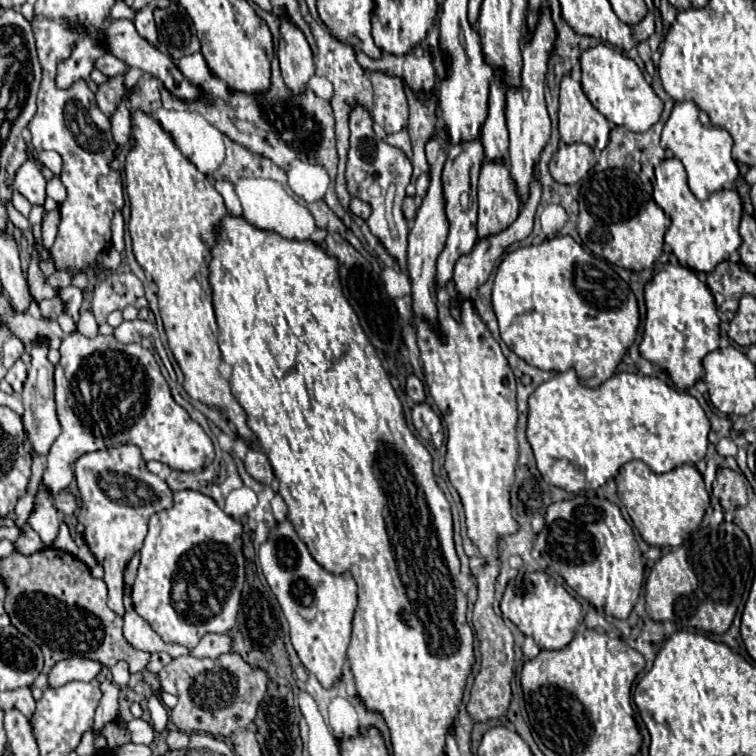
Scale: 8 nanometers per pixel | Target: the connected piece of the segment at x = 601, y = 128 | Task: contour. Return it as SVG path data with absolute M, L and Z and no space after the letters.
M570 77L560 83L558 131L568 145L584 143L598 151L608 145L608 119L588 101L580 83Z

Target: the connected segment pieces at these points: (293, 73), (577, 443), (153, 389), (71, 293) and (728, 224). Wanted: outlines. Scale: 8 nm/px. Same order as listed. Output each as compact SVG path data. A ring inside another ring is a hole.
M284 23L284 27L280 27L278 59L286 87L296 95L304 93L316 67L304 33L298 27L292 27L292 23Z
M576 371L556 373L552 379L536 387L528 397L528 423L526 439L534 451L536 467L542 479L568 493L584 489L598 489L608 479L618 475L618 469L634 459L644 461L654 473L666 473L674 467L704 459L708 449L710 423L698 401L680 393L656 377L640 377L634 373L618 373L602 383L598 389L588 389L578 383Z
M78 331L64 337L62 359L56 365L56 411L62 433L48 451L48 465L42 483L52 495L60 493L74 479L74 461L88 453L124 443L140 447L144 461L160 461L170 469L198 471L214 461L214 445L204 429L190 419L170 393L170 387L152 355L140 343L124 345L114 335L92 339Z
M60 289L60 295L64 295L64 303L68 303L66 313L76 319L78 309L82 307L82 299L84 299L82 289Z
M664 159L654 170L654 201L658 207L664 209L664 213L672 219L668 231L666 231L666 243L672 247L672 253L678 257L678 263L682 267L690 267L692 271L710 273L718 263L728 261L728 257L740 247L742 237L738 233L740 217L742 217L742 199L734 189L722 189L712 193L706 201L700 201L692 195L686 183L686 171L684 165L678 159Z

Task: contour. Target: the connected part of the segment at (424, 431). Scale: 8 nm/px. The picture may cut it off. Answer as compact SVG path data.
M420 403L412 409L412 425L418 431L418 435L422 439L432 441L434 447L440 447L444 443L440 417L436 417L436 413L426 403Z

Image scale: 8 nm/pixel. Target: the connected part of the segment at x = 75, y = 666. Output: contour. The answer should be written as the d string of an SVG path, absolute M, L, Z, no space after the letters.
M84 657L64 659L50 669L48 683L50 687L62 687L70 681L92 681L100 673L100 669L102 665L92 659L84 659Z

